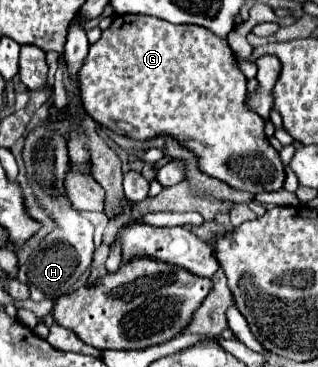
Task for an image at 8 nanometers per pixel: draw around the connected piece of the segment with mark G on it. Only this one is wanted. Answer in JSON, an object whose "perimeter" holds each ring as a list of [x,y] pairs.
{"perimeter":[[[115,16],[113,24],[103,30],[101,40],[89,46],[87,62],[79,71],[79,83],[83,108],[93,122],[133,140],[171,136],[197,156],[203,174],[231,188],[259,194],[283,186],[285,170],[277,150],[265,136],[265,120],[247,106],[247,78],[239,70],[227,40],[211,34],[211,30],[191,24],[175,26],[151,16]]]}

